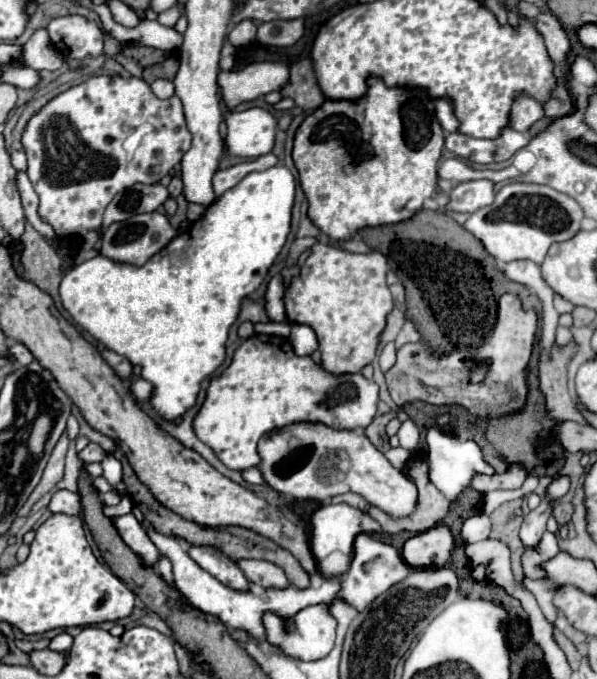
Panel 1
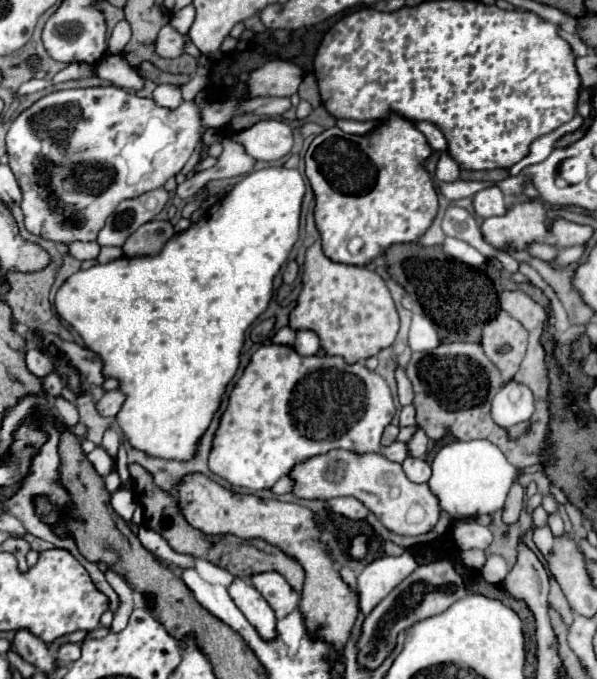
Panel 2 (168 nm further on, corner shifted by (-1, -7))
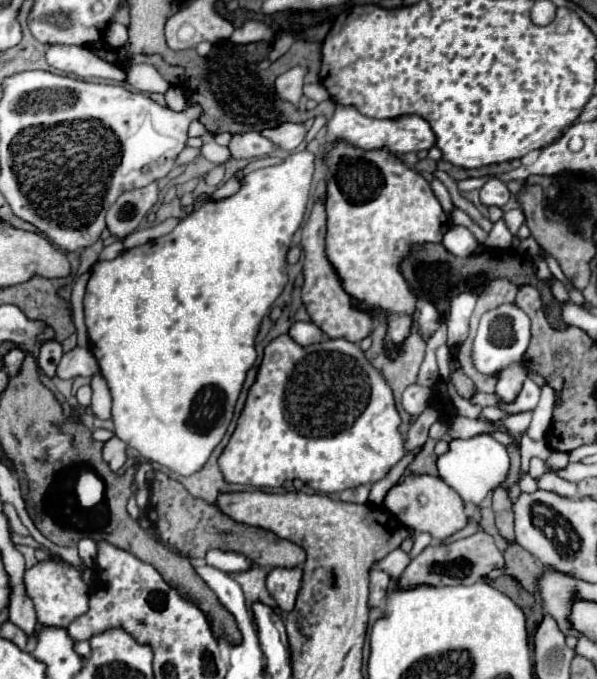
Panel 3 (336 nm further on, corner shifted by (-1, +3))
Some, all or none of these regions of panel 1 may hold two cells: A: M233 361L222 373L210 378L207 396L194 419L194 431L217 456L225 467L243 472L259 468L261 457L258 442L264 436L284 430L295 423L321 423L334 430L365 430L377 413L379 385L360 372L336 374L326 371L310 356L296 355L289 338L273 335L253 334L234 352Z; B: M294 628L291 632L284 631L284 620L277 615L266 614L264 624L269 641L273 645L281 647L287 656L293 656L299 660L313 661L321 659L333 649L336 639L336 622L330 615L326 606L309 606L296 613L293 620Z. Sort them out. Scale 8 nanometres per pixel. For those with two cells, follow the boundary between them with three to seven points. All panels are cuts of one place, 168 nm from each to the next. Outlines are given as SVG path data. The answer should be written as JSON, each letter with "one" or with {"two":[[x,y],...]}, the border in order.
{"A":"one","B":"one"}

